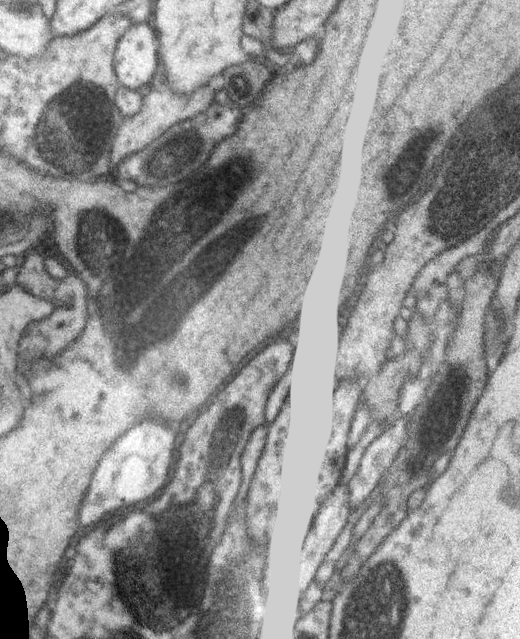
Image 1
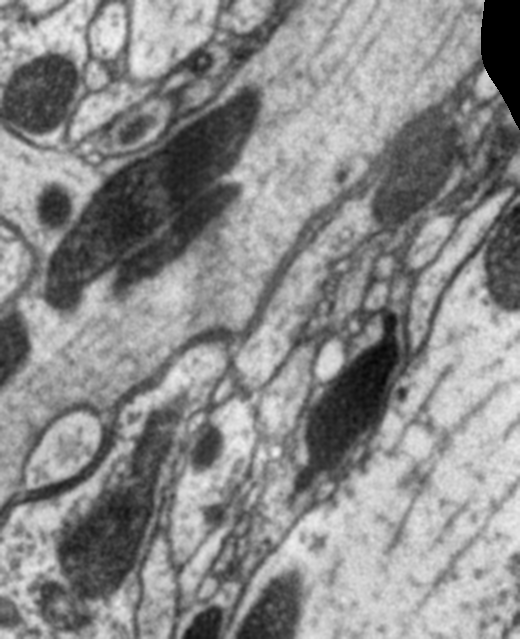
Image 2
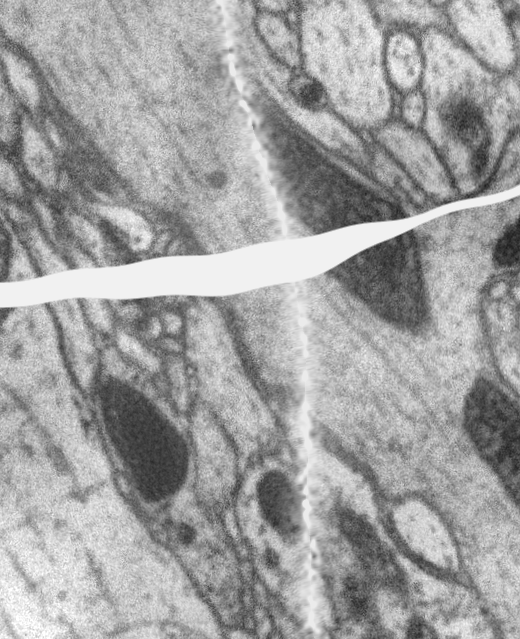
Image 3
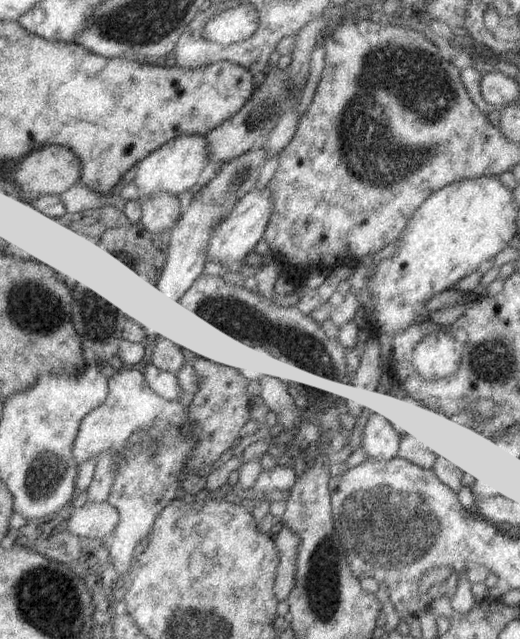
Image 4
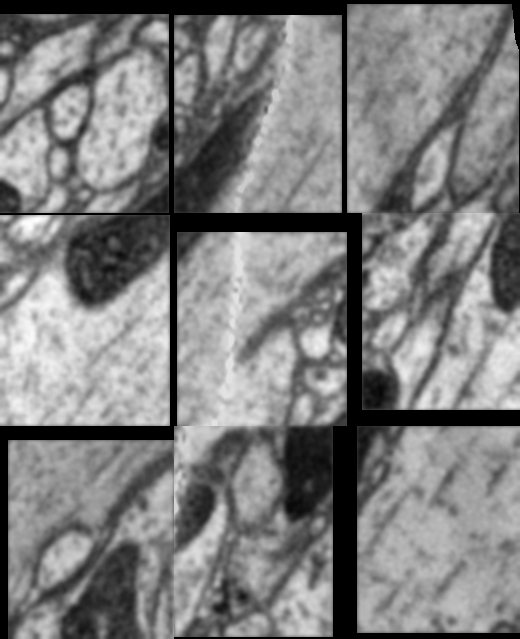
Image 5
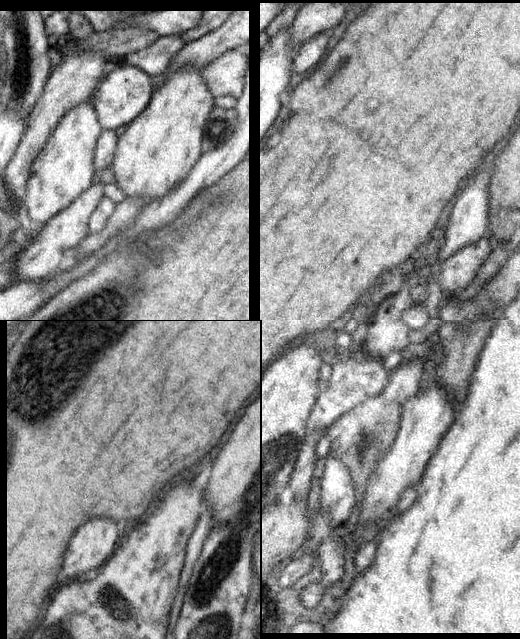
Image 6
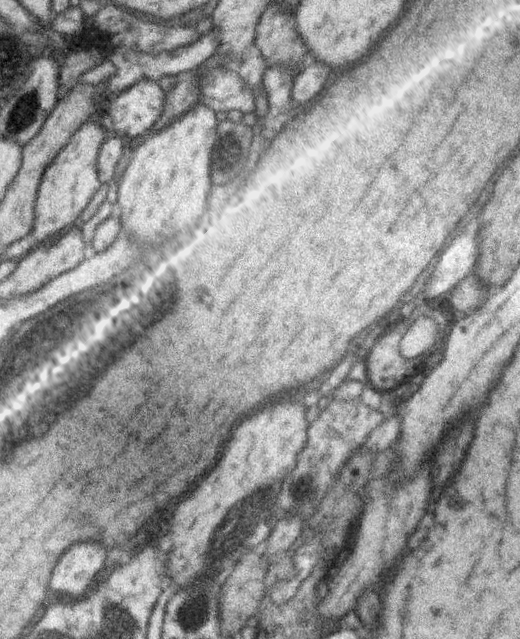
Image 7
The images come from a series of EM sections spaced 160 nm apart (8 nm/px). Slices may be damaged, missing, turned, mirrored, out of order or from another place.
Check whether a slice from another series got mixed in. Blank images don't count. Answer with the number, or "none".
4

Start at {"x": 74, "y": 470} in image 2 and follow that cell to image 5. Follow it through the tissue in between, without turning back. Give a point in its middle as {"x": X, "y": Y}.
{"x": 65, "y": 559}

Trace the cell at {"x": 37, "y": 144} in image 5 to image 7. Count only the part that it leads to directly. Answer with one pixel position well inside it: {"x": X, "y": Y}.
{"x": 69, "y": 185}

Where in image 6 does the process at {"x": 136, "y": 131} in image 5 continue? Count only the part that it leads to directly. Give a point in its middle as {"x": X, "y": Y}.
{"x": 155, "y": 154}

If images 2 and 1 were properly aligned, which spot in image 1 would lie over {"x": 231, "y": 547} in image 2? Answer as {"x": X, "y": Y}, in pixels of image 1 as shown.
{"x": 326, "y": 568}

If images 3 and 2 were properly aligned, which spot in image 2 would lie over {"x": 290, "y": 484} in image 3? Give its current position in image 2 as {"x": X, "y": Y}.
{"x": 201, "y": 443}

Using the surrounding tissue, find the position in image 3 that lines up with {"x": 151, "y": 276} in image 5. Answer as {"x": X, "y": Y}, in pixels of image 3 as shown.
{"x": 328, "y": 280}

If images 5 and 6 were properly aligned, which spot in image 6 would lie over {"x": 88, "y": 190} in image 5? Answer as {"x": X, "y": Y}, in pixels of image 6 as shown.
{"x": 135, "y": 170}

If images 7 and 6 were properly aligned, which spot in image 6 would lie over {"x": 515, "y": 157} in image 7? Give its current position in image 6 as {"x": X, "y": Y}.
{"x": 506, "y": 138}

